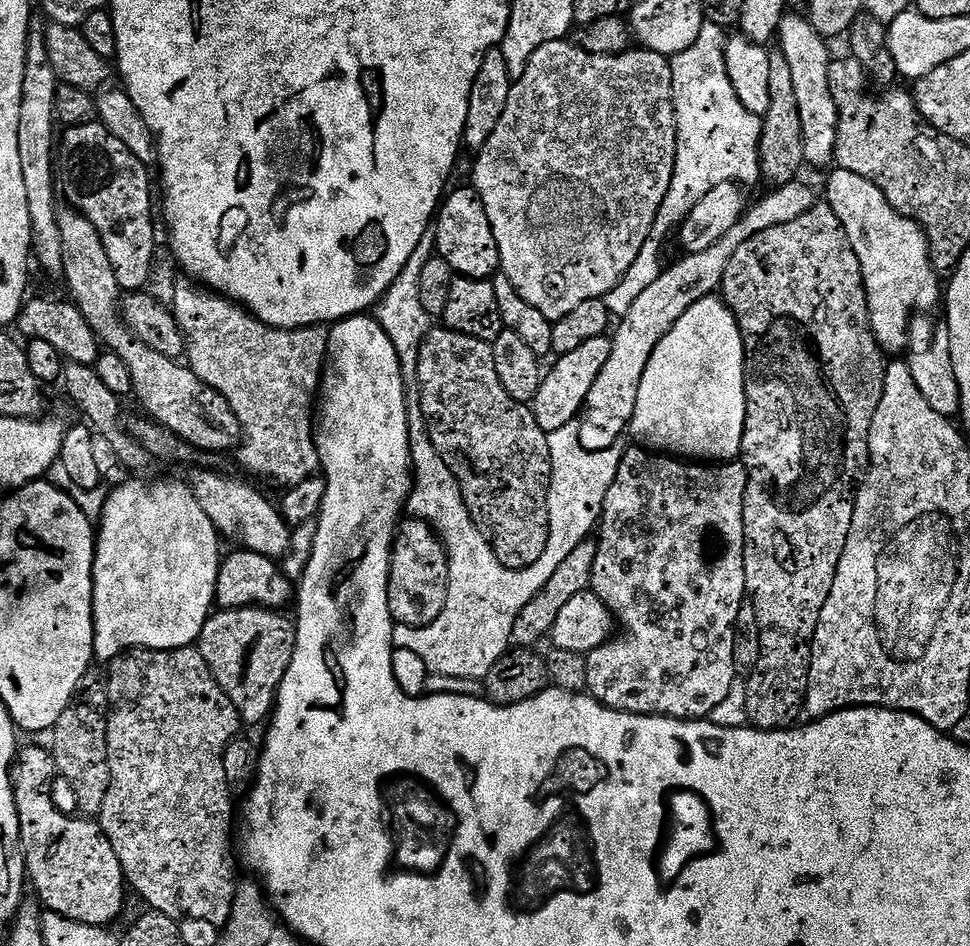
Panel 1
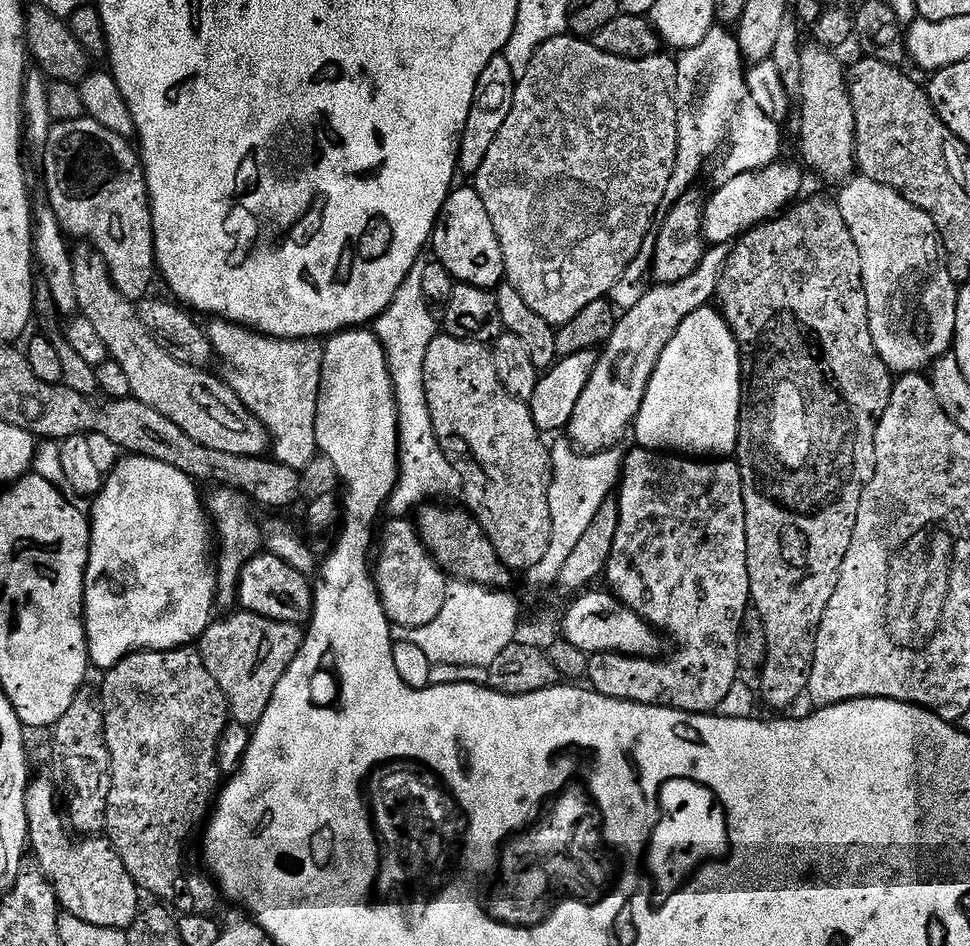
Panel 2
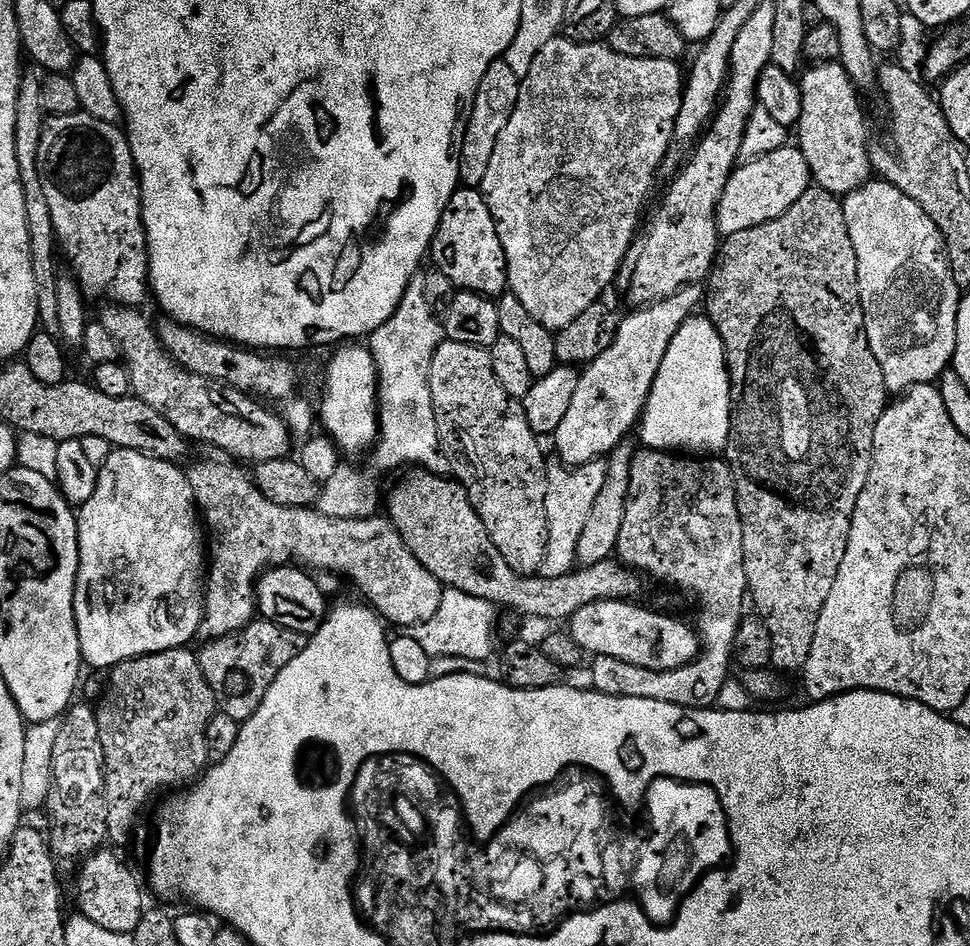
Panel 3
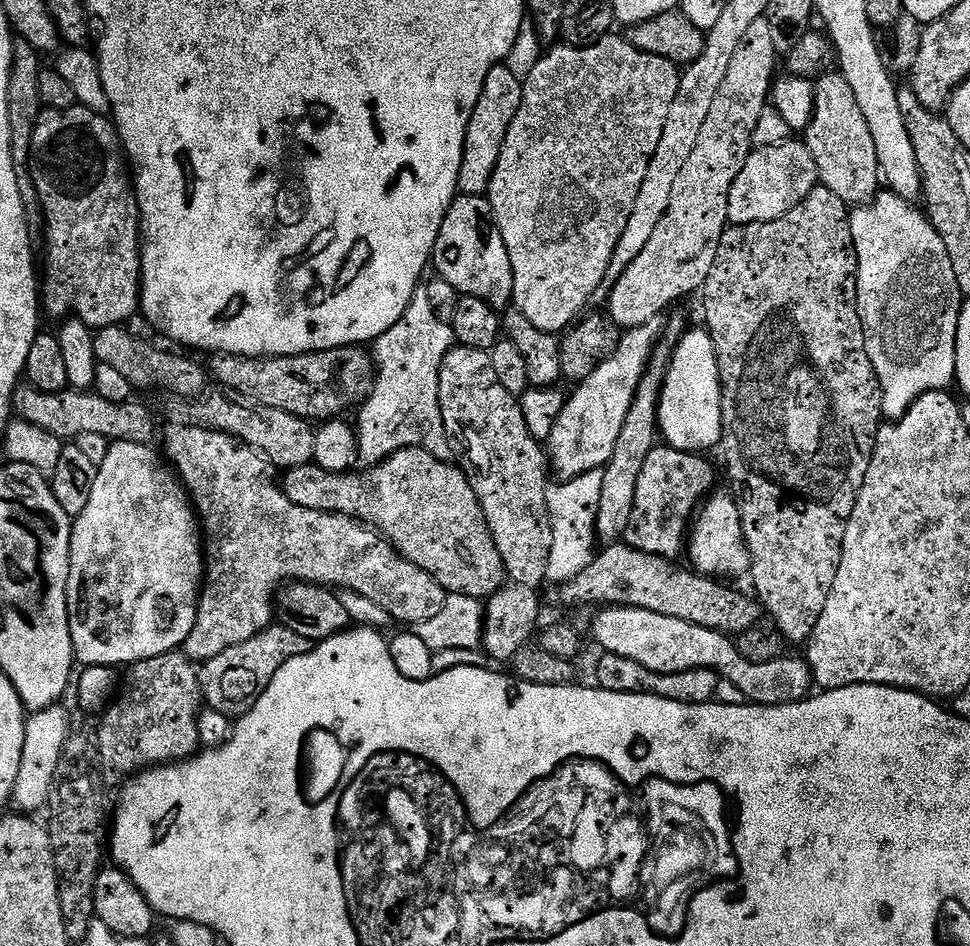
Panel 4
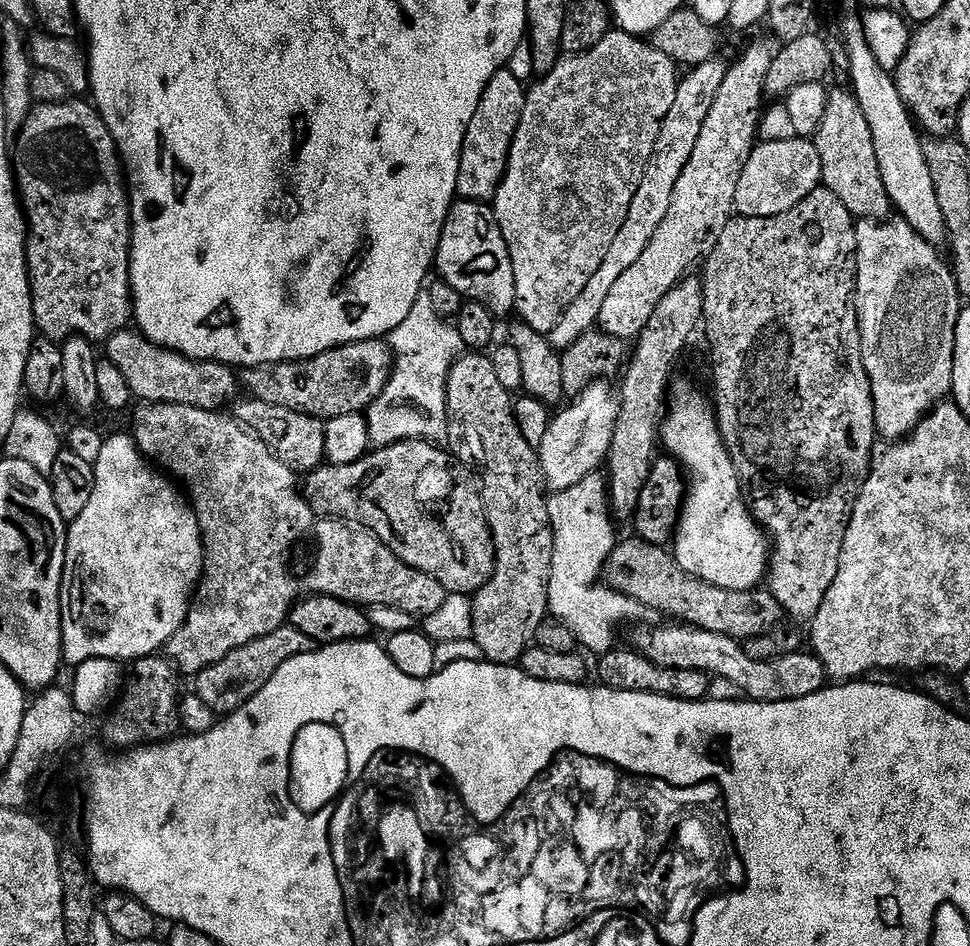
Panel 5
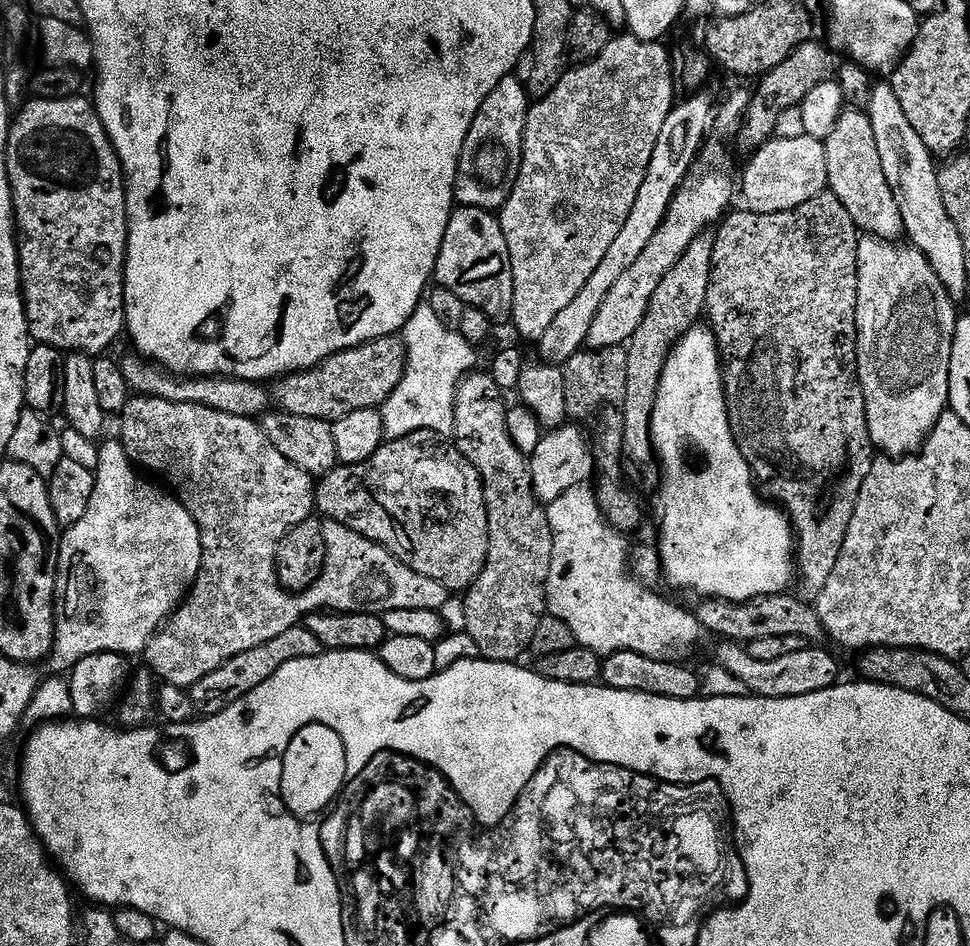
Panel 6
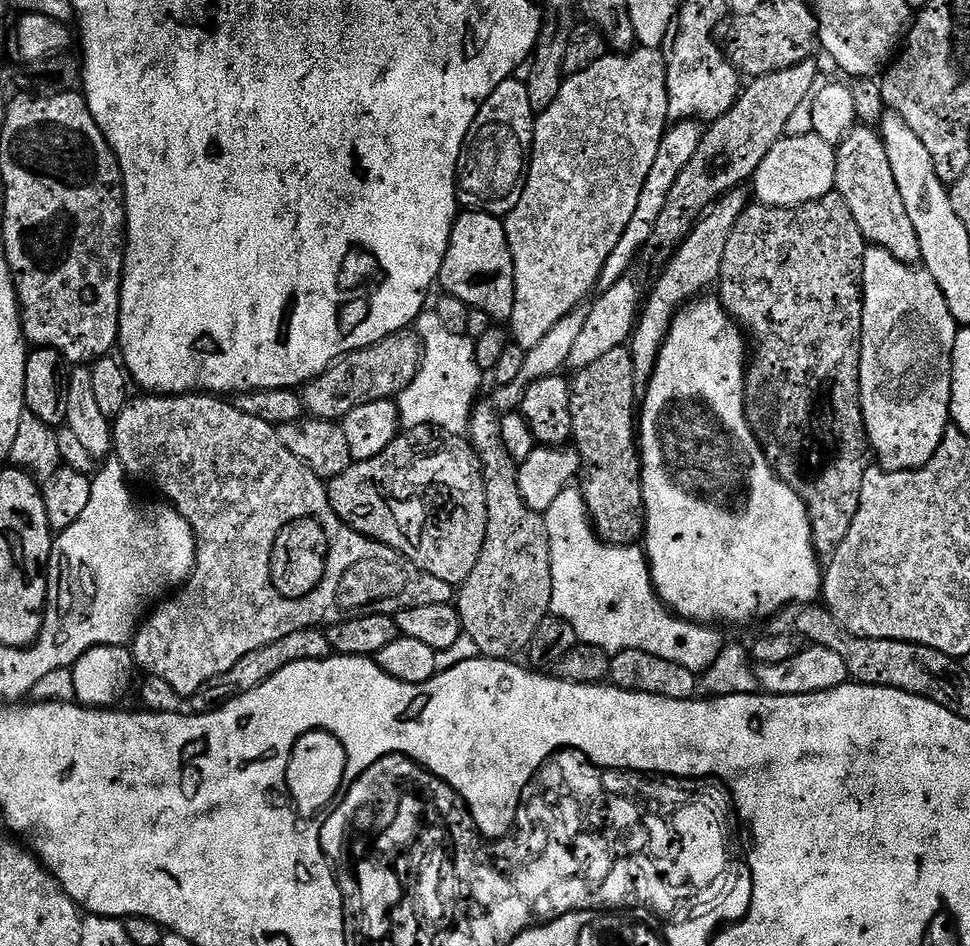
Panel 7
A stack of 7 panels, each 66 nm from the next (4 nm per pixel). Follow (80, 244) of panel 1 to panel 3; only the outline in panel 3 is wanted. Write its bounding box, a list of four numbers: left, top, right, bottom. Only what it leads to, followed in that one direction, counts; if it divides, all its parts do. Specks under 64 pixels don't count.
[98,306,294,464]

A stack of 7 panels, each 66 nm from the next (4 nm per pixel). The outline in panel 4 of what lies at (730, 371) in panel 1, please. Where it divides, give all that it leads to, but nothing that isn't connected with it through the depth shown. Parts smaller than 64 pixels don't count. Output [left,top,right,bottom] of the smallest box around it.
[656,327,722,454]

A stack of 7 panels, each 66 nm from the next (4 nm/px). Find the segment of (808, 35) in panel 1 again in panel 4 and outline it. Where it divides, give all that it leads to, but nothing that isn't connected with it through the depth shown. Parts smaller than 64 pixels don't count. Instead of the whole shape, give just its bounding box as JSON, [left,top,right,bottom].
[806,70,882,205]

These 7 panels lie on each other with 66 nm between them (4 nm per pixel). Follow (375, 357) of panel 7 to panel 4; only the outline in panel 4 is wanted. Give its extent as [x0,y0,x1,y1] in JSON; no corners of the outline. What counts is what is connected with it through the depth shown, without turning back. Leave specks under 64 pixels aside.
[207,346,376,422]

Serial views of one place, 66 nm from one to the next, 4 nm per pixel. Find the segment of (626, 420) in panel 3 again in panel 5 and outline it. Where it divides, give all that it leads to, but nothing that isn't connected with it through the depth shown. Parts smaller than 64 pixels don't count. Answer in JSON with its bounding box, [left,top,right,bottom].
[538,382,620,493]

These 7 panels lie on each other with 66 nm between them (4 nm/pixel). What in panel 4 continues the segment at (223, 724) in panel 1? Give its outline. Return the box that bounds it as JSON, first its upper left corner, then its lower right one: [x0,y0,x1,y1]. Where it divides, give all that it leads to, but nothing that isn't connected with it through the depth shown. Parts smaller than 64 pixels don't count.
[96,651,202,774]

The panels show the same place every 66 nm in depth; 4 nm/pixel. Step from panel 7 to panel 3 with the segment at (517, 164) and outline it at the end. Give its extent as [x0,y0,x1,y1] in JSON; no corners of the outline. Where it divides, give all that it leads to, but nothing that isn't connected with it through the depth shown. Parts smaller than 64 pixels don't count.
[460,59,521,189]

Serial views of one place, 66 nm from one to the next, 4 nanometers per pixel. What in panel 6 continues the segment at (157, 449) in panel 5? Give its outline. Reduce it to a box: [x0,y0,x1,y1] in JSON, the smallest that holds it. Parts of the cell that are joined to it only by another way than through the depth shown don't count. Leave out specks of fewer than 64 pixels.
[118,395,314,690]

